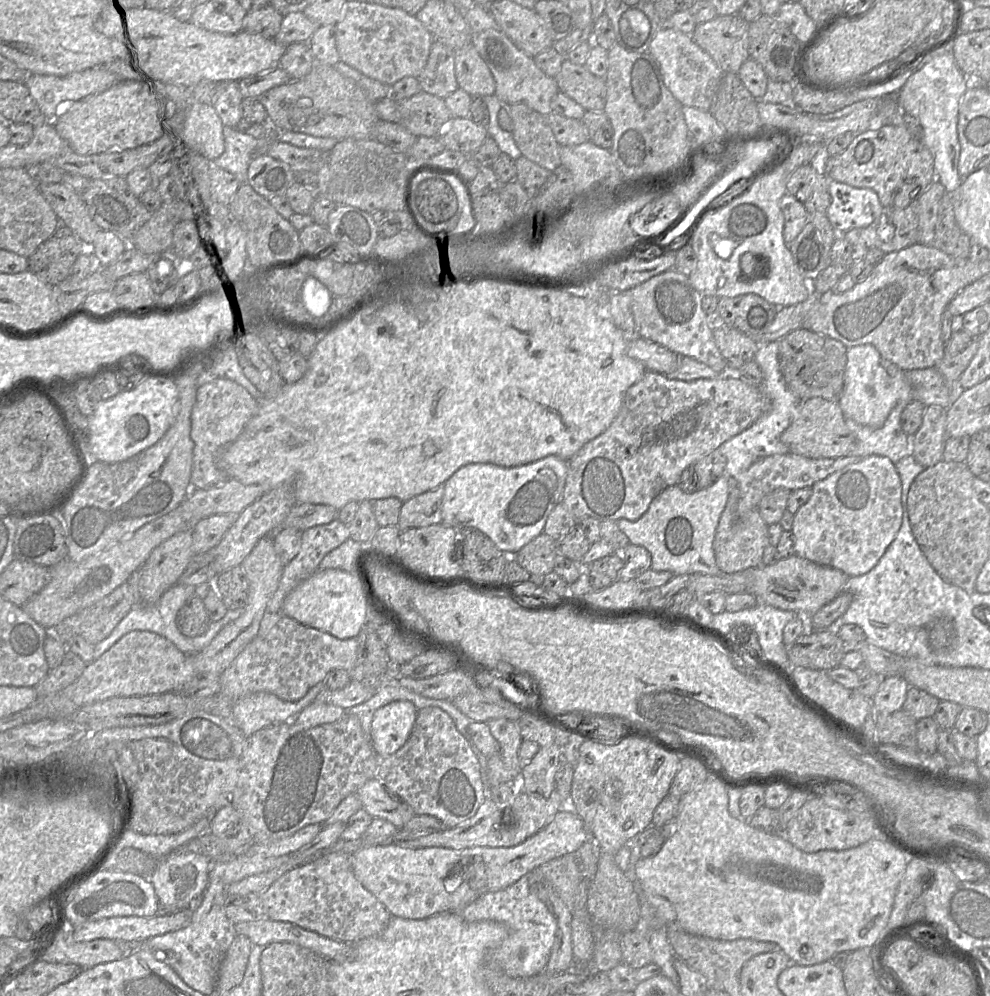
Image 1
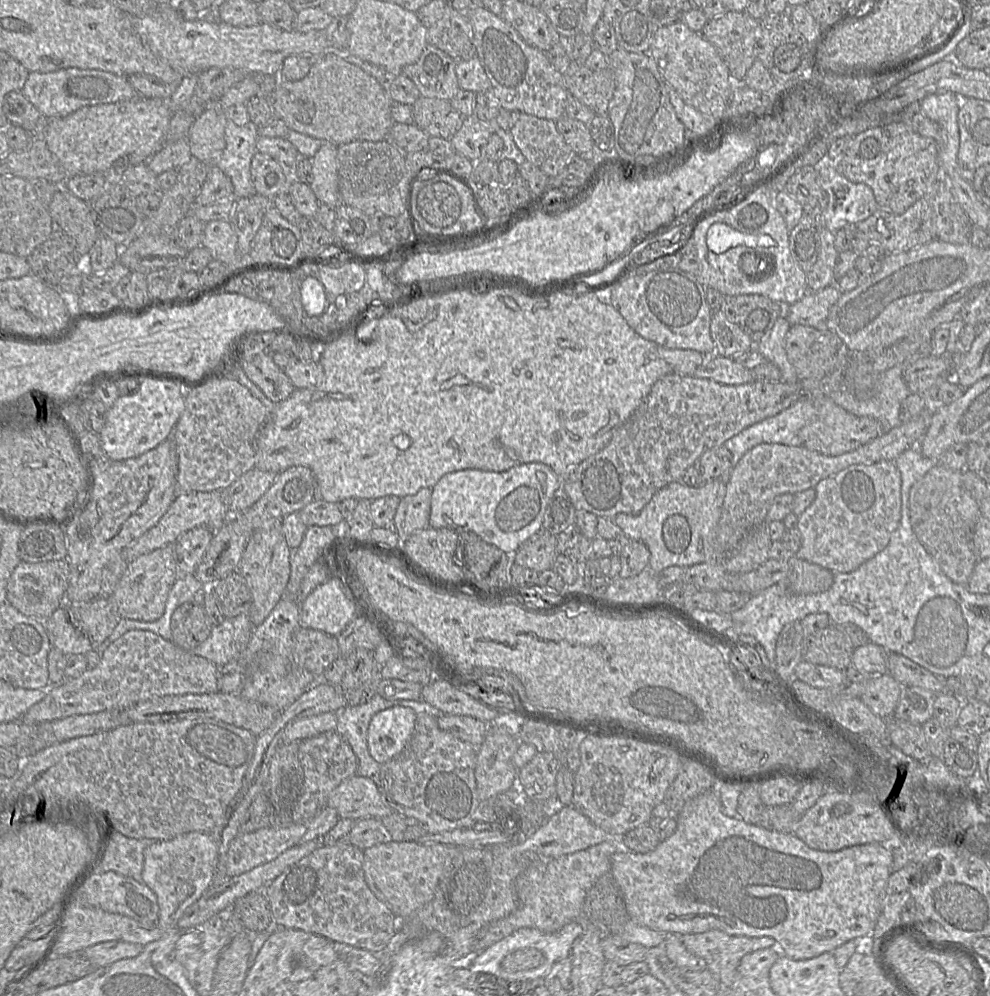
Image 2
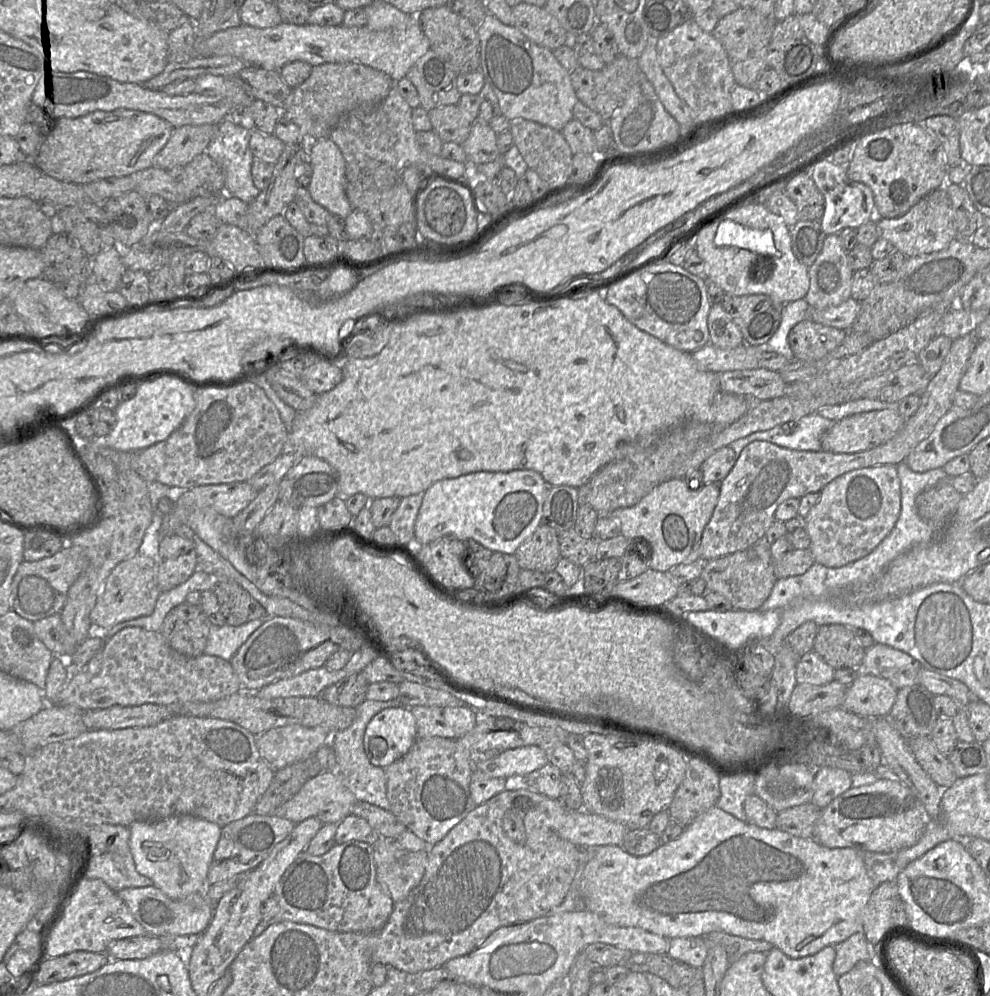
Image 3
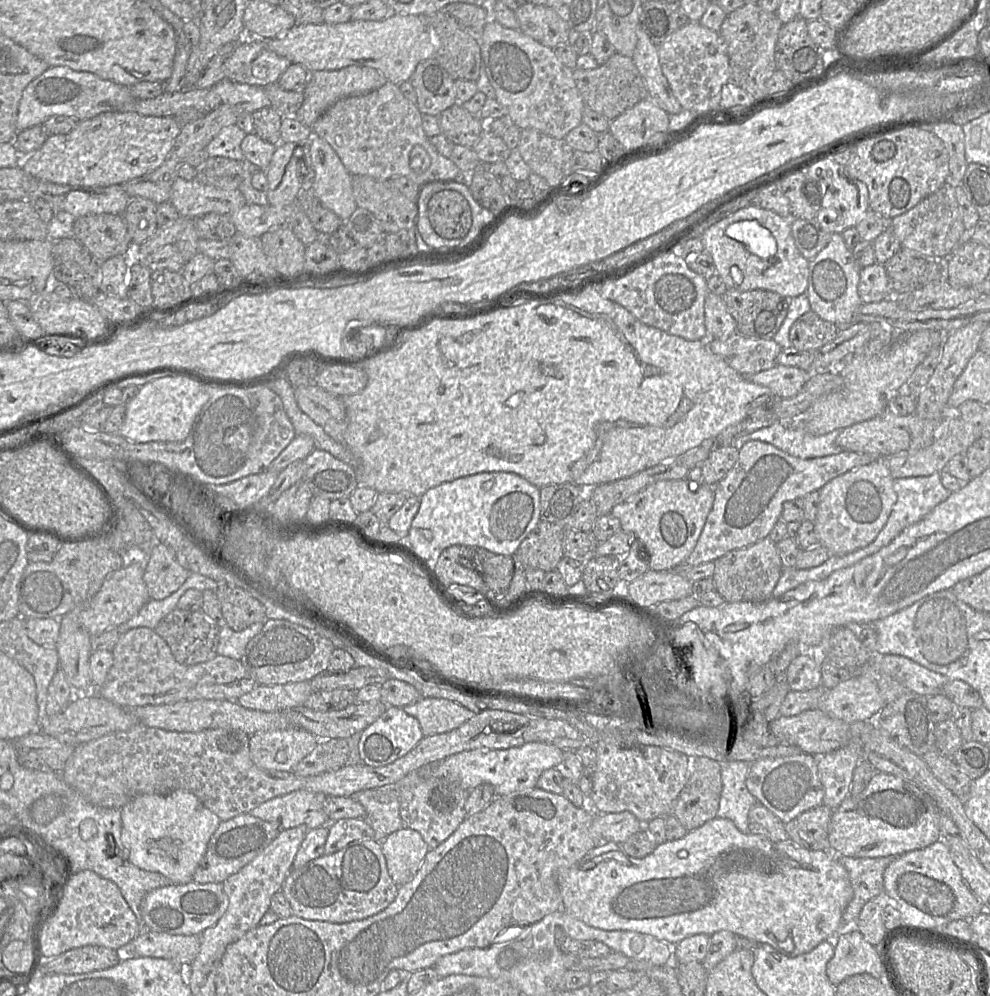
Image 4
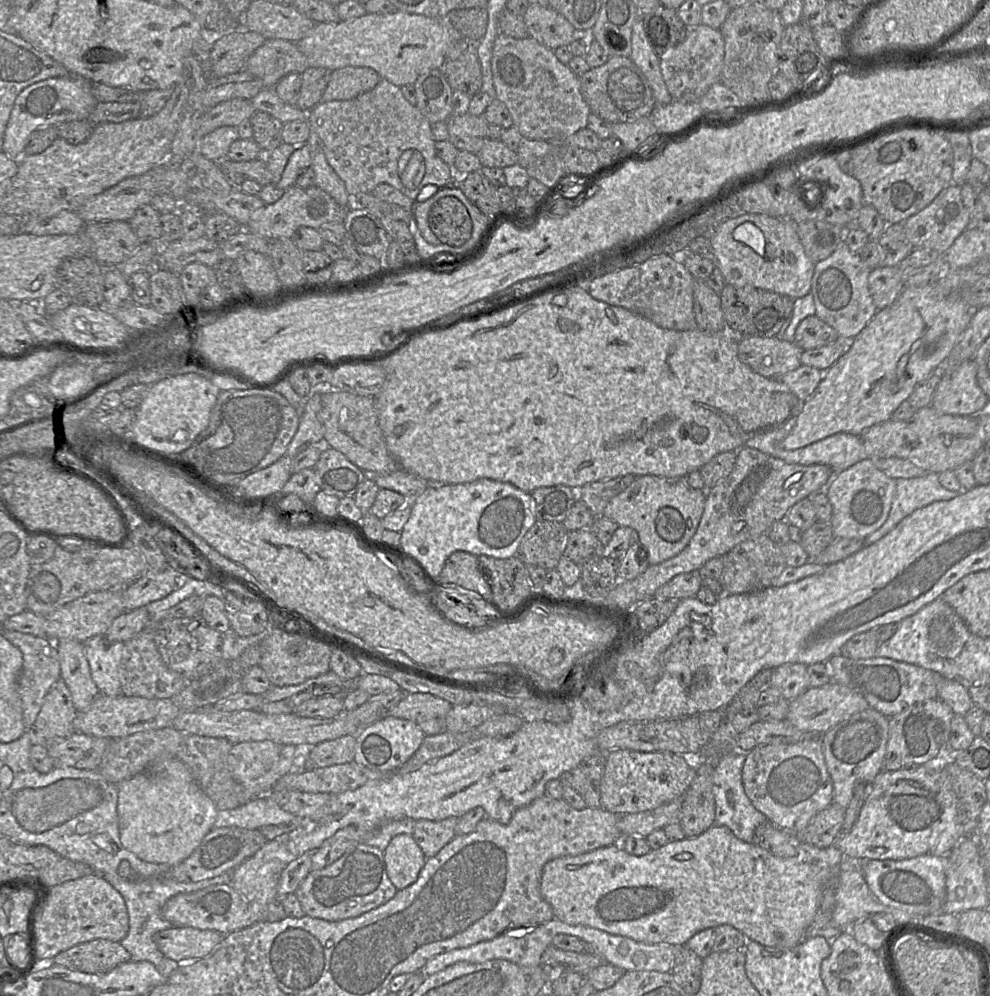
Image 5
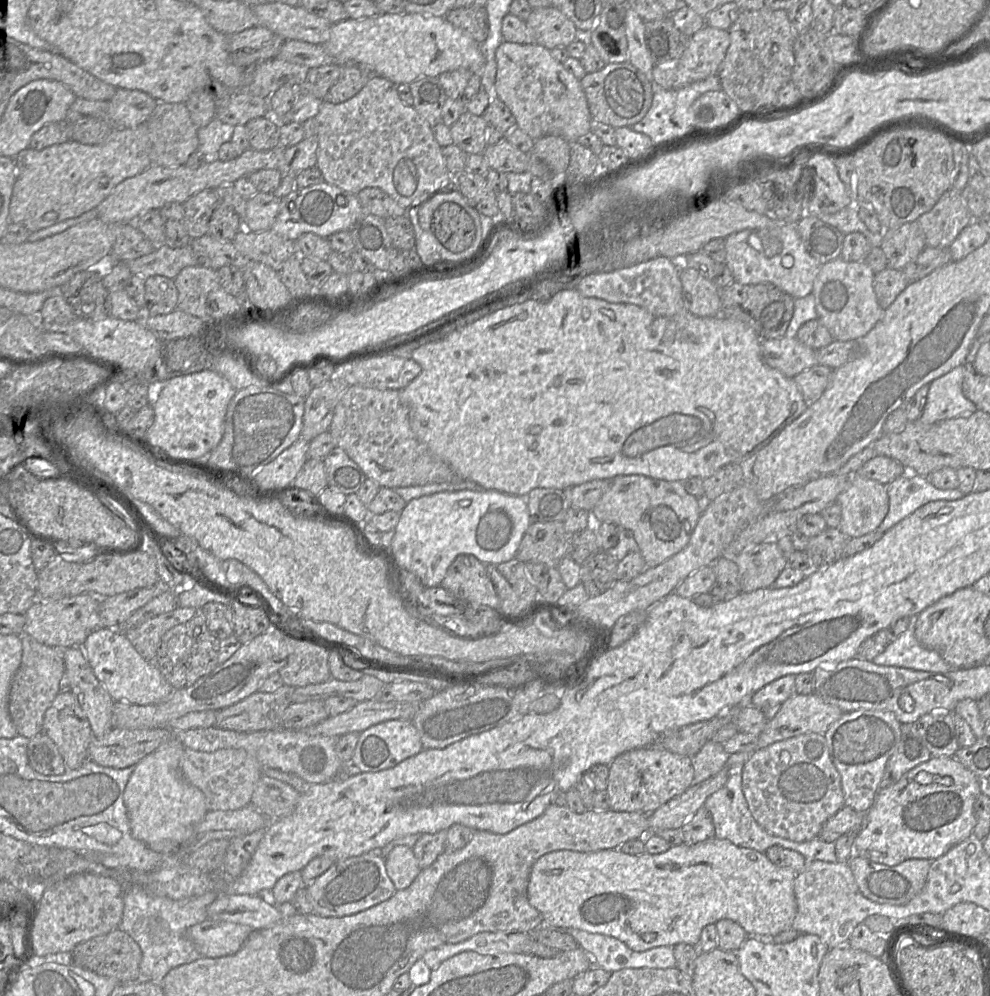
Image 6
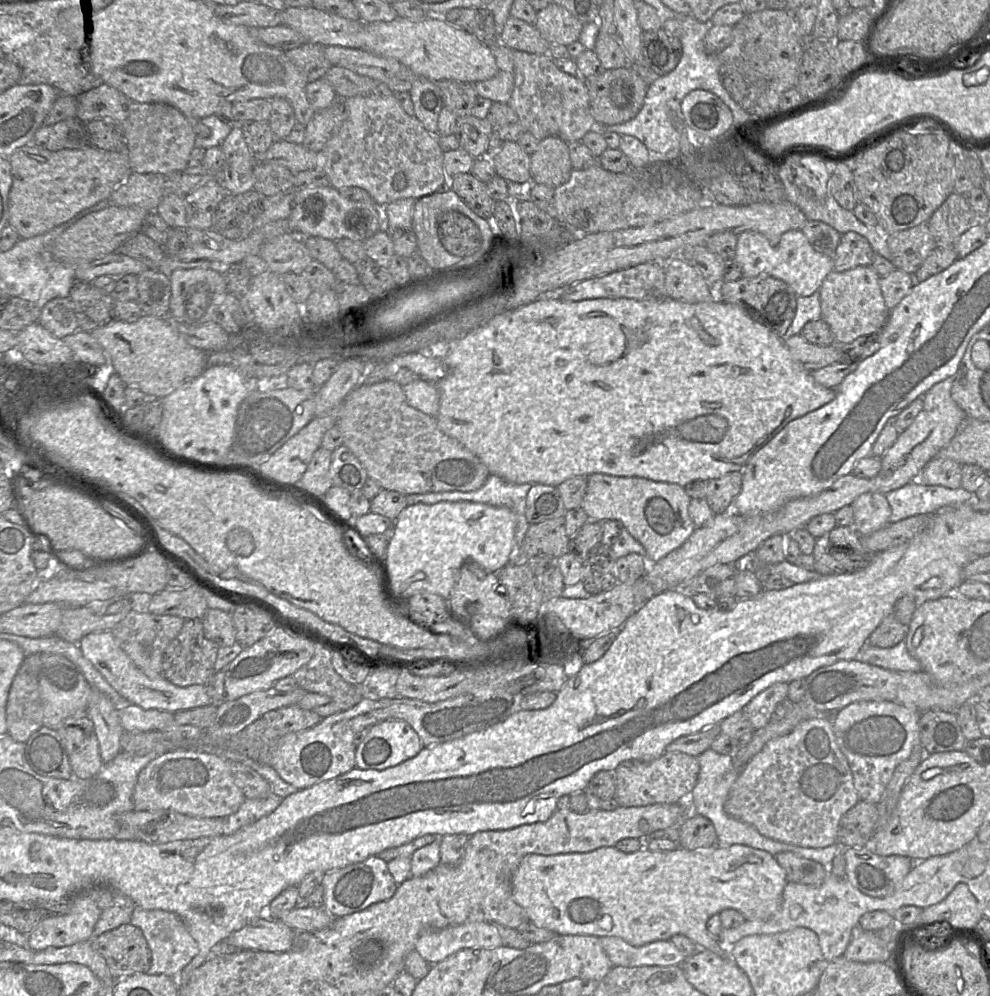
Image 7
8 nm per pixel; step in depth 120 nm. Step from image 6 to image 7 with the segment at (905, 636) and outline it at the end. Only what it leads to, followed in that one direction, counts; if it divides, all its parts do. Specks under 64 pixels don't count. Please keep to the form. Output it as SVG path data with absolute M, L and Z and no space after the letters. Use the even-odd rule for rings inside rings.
M905 639L890 648L875 647L866 643L855 659L890 671L922 671L921 663L910 655Z

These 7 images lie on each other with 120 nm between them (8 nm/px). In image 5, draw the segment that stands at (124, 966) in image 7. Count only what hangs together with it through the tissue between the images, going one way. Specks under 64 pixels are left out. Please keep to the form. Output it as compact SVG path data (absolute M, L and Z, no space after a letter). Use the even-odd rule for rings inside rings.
M96 939L60 952L52 964L90 974L104 974L131 961L130 953L119 942Z

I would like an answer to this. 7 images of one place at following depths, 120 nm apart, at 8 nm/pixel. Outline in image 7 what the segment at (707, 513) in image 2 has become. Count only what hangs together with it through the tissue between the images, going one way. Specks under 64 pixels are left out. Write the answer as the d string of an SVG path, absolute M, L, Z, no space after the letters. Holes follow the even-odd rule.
M594 473L587 477L581 507L589 520L620 521L643 545L648 563L654 563L680 547L696 529L688 511L690 500L684 487L678 484Z

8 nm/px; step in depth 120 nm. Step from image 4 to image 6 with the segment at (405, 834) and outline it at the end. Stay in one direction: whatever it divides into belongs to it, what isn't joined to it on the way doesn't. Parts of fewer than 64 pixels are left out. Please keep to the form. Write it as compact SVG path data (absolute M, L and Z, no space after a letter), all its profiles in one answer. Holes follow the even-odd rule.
M408 846L394 847L385 861L387 874L397 890L410 886L421 871L413 848Z

